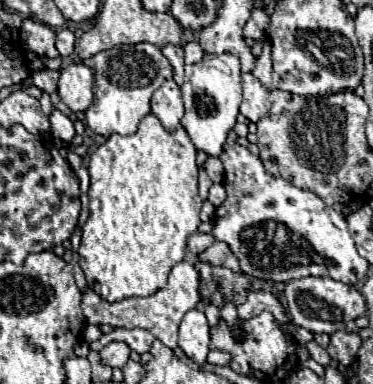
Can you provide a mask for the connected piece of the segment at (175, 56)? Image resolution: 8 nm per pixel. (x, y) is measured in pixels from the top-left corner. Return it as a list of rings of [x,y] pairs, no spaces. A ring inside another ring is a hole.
[[[165,45],[161,51],[163,51],[163,55],[169,59],[169,63],[171,63],[171,67],[173,67],[173,79],[175,79],[179,85],[182,85],[185,77],[183,47],[177,47],[177,45]]]

